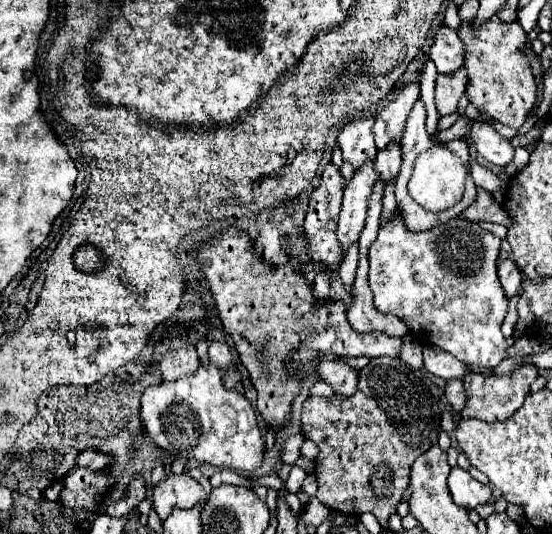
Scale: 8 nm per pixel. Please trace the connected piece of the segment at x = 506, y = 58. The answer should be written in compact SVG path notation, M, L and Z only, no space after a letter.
M490 17L478 31L472 31L472 23L462 23L458 31L466 47L466 97L486 117L514 127L526 121L528 109L536 103L536 81L530 71L530 61L521 52L526 33L517 21L502 23L498 17Z

